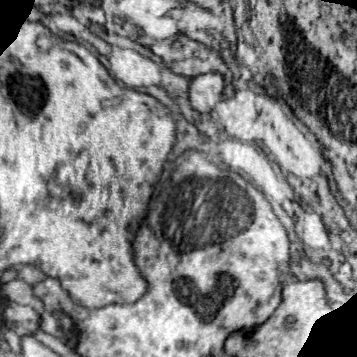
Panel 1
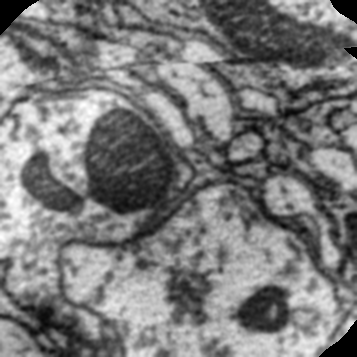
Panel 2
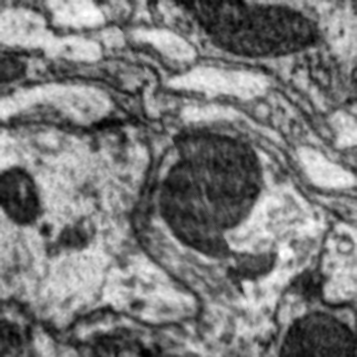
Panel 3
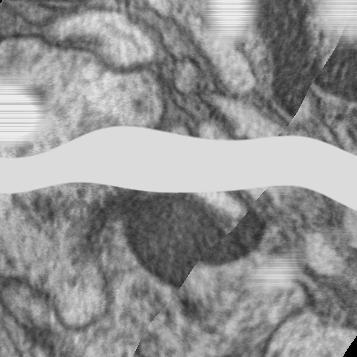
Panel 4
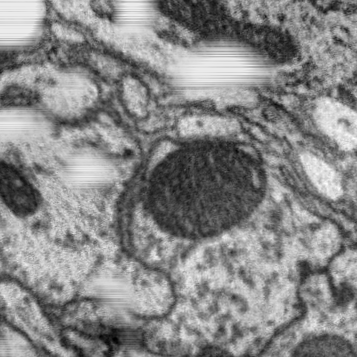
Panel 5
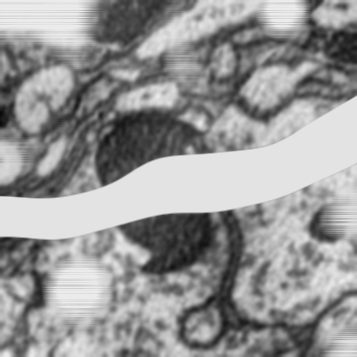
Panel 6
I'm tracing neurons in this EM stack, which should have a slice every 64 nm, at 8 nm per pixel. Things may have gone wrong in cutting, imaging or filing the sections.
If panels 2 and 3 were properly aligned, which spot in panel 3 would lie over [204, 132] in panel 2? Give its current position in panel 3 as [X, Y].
[183, 99]

